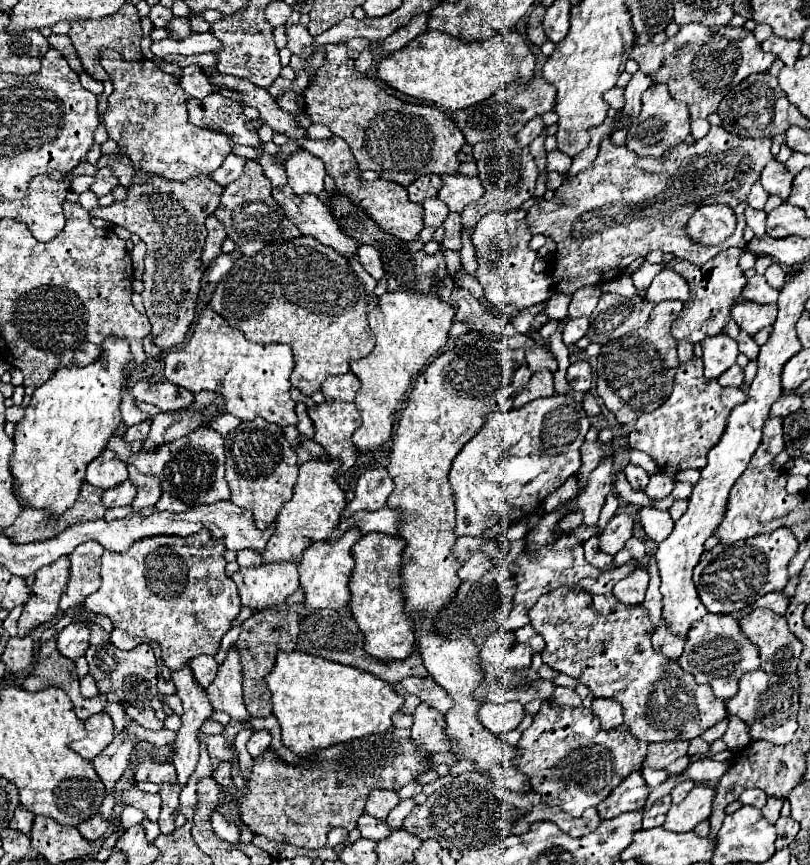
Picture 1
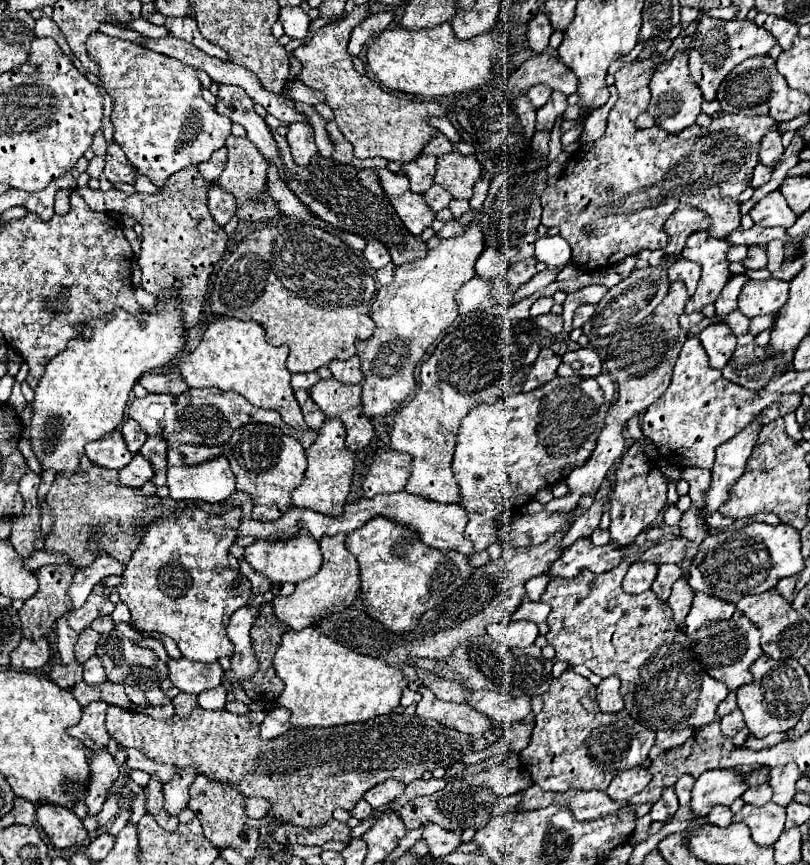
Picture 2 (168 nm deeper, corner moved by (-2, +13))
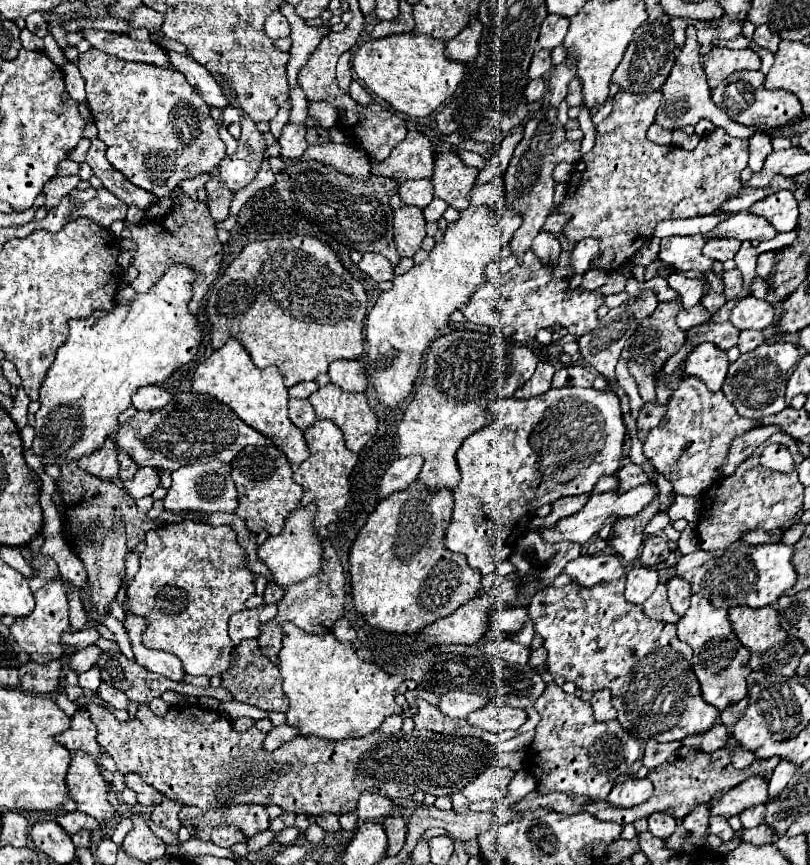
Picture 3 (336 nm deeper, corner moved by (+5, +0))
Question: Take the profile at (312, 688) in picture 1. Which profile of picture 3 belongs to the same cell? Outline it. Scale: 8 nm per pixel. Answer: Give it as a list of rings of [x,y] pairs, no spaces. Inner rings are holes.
[[[284,623],[282,651],[280,651],[280,673],[284,679],[284,693],[290,699],[290,709],[286,711],[288,725],[298,727],[302,735],[316,735],[322,739],[350,739],[364,737],[376,731],[382,721],[390,715],[400,715],[402,707],[396,705],[394,695],[398,685],[404,681],[400,675],[390,675],[378,665],[364,661],[356,655],[354,643],[340,643],[332,633],[310,635],[292,623]]]

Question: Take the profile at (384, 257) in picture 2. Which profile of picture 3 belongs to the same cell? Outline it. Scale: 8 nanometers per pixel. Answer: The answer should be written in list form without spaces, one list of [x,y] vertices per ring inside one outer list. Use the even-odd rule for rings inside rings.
[[[364,253],[364,257],[362,257],[362,261],[358,263],[358,267],[360,267],[366,275],[370,275],[374,281],[378,281],[378,283],[380,283],[380,281],[394,279],[390,261],[388,261],[384,255],[380,255],[380,253]]]

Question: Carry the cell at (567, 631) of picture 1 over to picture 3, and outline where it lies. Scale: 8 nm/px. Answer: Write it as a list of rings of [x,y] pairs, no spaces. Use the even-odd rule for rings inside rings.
[[[624,579],[610,583],[600,583],[592,589],[570,583],[562,589],[546,587],[532,597],[528,607],[530,617],[536,621],[536,633],[544,637],[544,647],[548,649],[548,665],[554,677],[564,677],[572,681],[580,691],[598,691],[598,687],[608,687],[612,691],[614,707],[618,709],[618,721],[628,733],[644,741],[680,741],[694,733],[708,731],[720,711],[702,699],[698,679],[692,671],[692,647],[678,639],[676,625],[652,621],[644,615],[642,605],[632,605],[624,601]]]

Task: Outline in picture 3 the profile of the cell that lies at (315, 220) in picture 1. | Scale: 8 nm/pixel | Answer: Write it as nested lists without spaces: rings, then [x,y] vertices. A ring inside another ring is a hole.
[[[152,33],[150,39],[152,39],[156,45],[160,45],[160,47],[164,49],[164,53],[168,55],[170,65],[186,77],[186,81],[204,97],[204,101],[206,101],[208,105],[220,107],[220,109],[228,107],[228,101],[226,101],[226,97],[222,95],[220,85],[212,79],[212,75],[210,75],[200,63],[196,63],[190,55],[170,51],[170,49],[162,43],[162,33]]]

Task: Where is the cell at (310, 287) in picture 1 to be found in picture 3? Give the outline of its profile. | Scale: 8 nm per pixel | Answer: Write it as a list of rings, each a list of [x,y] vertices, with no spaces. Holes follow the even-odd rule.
[[[294,237],[294,239],[270,239],[270,241],[254,241],[250,245],[246,245],[242,249],[242,253],[230,263],[230,267],[224,271],[224,275],[212,285],[210,295],[208,295],[208,303],[206,303],[206,311],[208,311],[208,319],[212,323],[212,347],[220,349],[228,337],[234,337],[242,343],[242,347],[250,353],[252,361],[256,367],[264,369],[270,365],[276,365],[280,369],[280,373],[284,375],[284,385],[286,387],[294,387],[296,383],[302,381],[314,381],[320,373],[328,371],[328,365],[332,361],[338,359],[358,359],[362,357],[364,351],[364,319],[366,319],[366,307],[368,307],[368,299],[366,299],[366,291],[362,287],[360,281],[356,281],[348,269],[342,267],[342,261],[336,257],[336,253],[320,239],[314,237]]]

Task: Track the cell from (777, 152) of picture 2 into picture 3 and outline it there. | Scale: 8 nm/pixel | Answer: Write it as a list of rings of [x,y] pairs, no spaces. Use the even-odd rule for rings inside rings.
[[[754,133],[750,137],[750,159],[748,159],[748,167],[752,171],[760,171],[766,157],[772,153],[772,143],[770,143],[770,135],[766,133]]]

